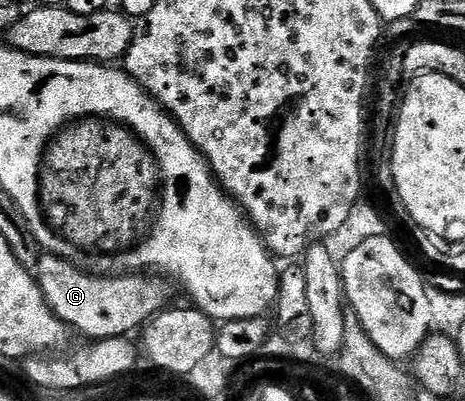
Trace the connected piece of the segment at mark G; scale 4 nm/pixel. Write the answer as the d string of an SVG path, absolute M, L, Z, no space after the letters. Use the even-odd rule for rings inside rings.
M49 254L40 256L36 279L50 309L67 327L82 332L90 340L106 340L134 333L136 328L141 329L151 318L167 309L174 294L169 288L171 285L158 274L96 276L92 272L83 272L64 258Z

